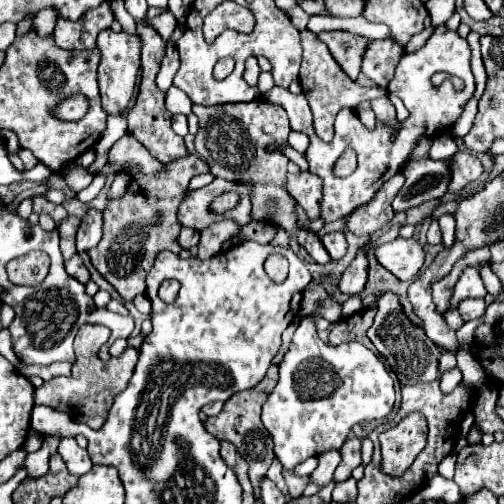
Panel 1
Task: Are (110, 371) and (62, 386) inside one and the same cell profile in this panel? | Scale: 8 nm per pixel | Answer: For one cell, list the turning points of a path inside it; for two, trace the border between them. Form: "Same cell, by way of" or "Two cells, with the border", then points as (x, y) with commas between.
Same cell, by way of (90, 392)

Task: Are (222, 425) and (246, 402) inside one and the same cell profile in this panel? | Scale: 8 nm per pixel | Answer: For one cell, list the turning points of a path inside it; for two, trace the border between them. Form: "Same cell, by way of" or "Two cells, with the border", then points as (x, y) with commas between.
Same cell, by way of (232, 415)

